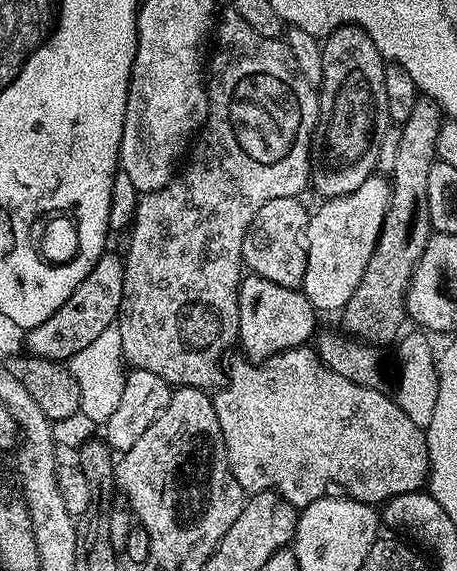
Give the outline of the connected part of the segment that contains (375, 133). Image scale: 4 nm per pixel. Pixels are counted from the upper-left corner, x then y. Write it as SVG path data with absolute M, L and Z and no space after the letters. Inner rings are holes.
M343 24L332 35L325 37L322 44L322 82L317 89L318 121L314 137L310 140L309 187L319 192L319 197L329 198L352 194L360 182L375 175L380 158L380 142L388 134L392 123L388 114L387 91L384 88L387 61L382 59L376 42L368 38L363 28L355 24Z

